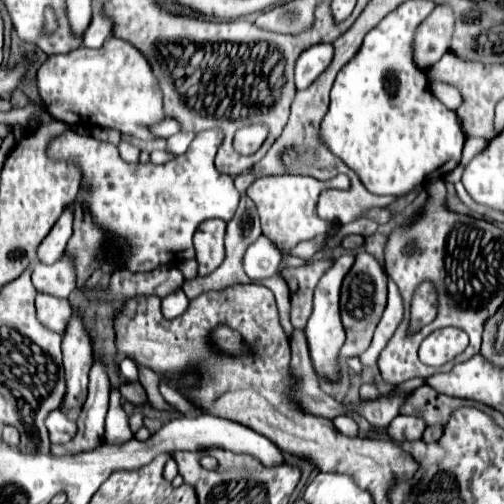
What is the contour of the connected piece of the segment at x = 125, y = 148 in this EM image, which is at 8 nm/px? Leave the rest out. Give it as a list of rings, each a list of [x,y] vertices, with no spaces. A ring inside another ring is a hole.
[[[121,141],[117,147],[119,147],[119,155],[121,155],[125,161],[129,161],[129,163],[139,161],[139,149],[137,149],[135,145],[131,145],[131,143],[127,143],[127,141]]]

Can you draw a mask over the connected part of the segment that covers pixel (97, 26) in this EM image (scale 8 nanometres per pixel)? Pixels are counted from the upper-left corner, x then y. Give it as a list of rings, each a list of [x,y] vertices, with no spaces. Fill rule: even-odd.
[[[97,3],[93,9],[93,19],[83,35],[83,45],[85,47],[101,47],[109,35],[111,35],[111,23],[103,13],[103,3]]]

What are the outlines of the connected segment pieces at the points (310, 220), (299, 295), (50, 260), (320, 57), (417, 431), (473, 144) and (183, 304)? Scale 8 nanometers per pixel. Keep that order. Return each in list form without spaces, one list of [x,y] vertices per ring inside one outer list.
[[[277,175],[277,177],[263,177],[257,179],[247,195],[251,199],[255,199],[257,211],[260,218],[261,227],[263,227],[263,235],[267,239],[271,239],[271,243],[281,251],[281,255],[285,257],[297,243],[313,239],[319,233],[325,233],[331,225],[325,223],[317,215],[317,202],[319,199],[319,191],[323,189],[337,189],[337,183],[329,183],[329,181],[317,181],[313,177],[301,177],[301,175]]]
[[[323,259],[313,261],[309,267],[287,267],[281,271],[291,295],[291,323],[295,329],[305,329],[313,311],[313,289],[329,265],[331,259]]]
[[[65,209],[65,213],[57,219],[53,229],[49,231],[49,235],[37,247],[39,261],[45,265],[53,265],[55,261],[59,261],[71,235],[73,235],[73,215],[69,209]]]
[[[313,45],[301,53],[295,65],[297,89],[307,89],[333,61],[333,45]]]
[[[397,415],[387,427],[387,435],[397,443],[417,441],[421,439],[423,431],[425,431],[425,423],[421,423],[421,419],[413,419],[407,415]]]
[[[469,139],[469,141],[465,141],[461,163],[463,163],[463,165],[467,165],[467,163],[473,159],[473,155],[477,155],[485,145],[487,145],[487,141],[485,141],[485,139]]]
[[[179,289],[179,291],[175,291],[173,295],[167,295],[167,297],[163,299],[163,313],[165,313],[167,319],[175,319],[175,317],[179,317],[179,315],[185,313],[187,305],[189,305],[189,299],[187,299],[187,295]]]

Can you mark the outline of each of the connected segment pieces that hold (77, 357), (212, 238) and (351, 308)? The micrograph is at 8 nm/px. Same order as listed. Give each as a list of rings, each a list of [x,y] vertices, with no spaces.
[[[73,315],[69,327],[63,335],[63,367],[65,367],[65,381],[67,391],[63,397],[61,411],[67,415],[69,421],[77,421],[81,407],[87,399],[87,377],[93,365],[91,341],[83,327],[83,321]]]
[[[209,219],[201,223],[195,235],[195,251],[197,251],[197,275],[213,273],[225,258],[224,237],[226,222],[223,219]]]
[[[361,251],[355,257],[351,271],[345,275],[341,287],[341,317],[347,331],[347,341],[339,353],[341,359],[359,357],[369,347],[385,305],[387,305],[387,275],[383,271],[383,265],[373,255]]]

